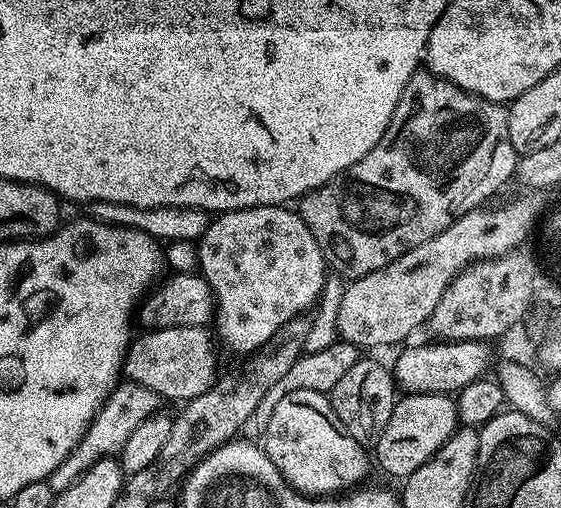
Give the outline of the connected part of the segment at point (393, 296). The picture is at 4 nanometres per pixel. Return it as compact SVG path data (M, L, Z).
M541 194L522 195L503 207L487 209L475 209L467 215L462 215L448 229L436 233L428 241L416 245L408 253L404 253L396 261L384 265L384 269L376 269L367 275L359 275L351 278L343 286L342 300L340 301L340 313L338 314L338 333L344 340L355 343L358 347L390 347L393 343L402 345L418 326L429 320L430 314L436 309L440 297L444 297L444 289L466 267L474 263L481 263L484 259L499 259L501 255L509 255L517 252L518 247L535 230L540 216L543 214Z

